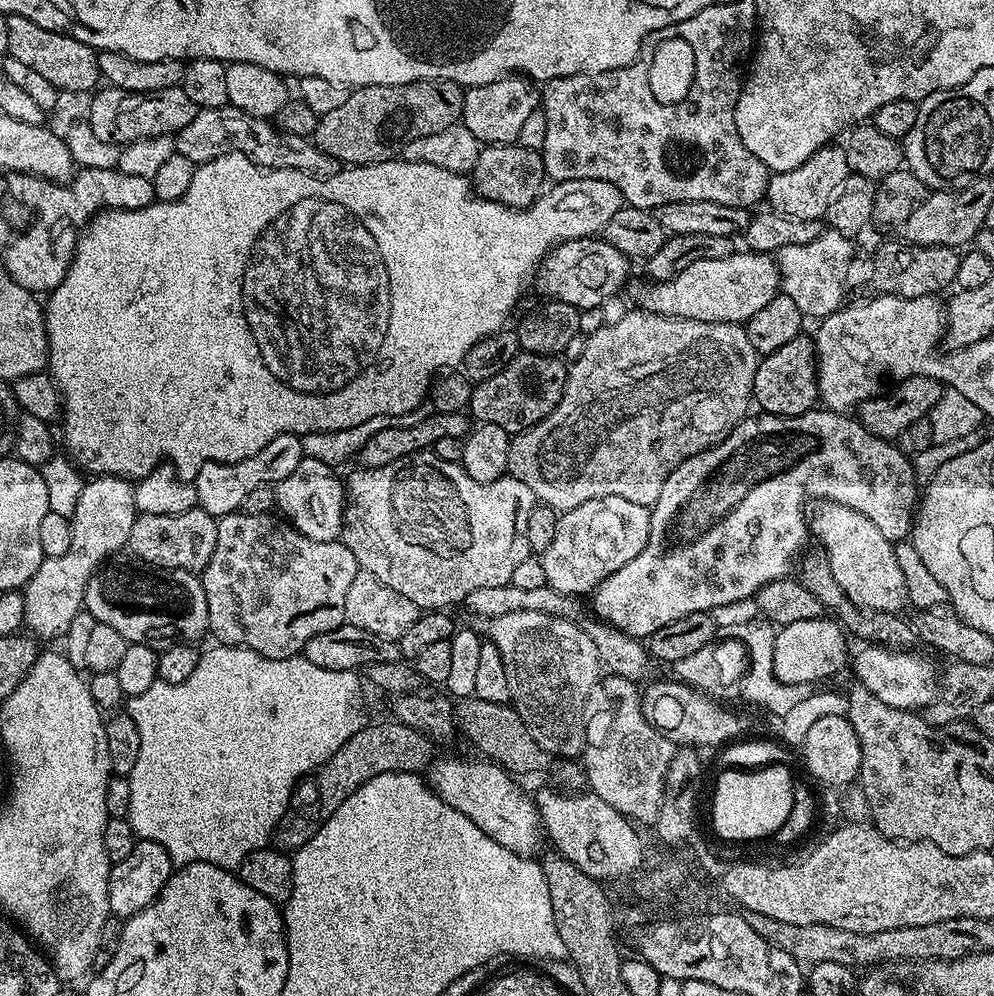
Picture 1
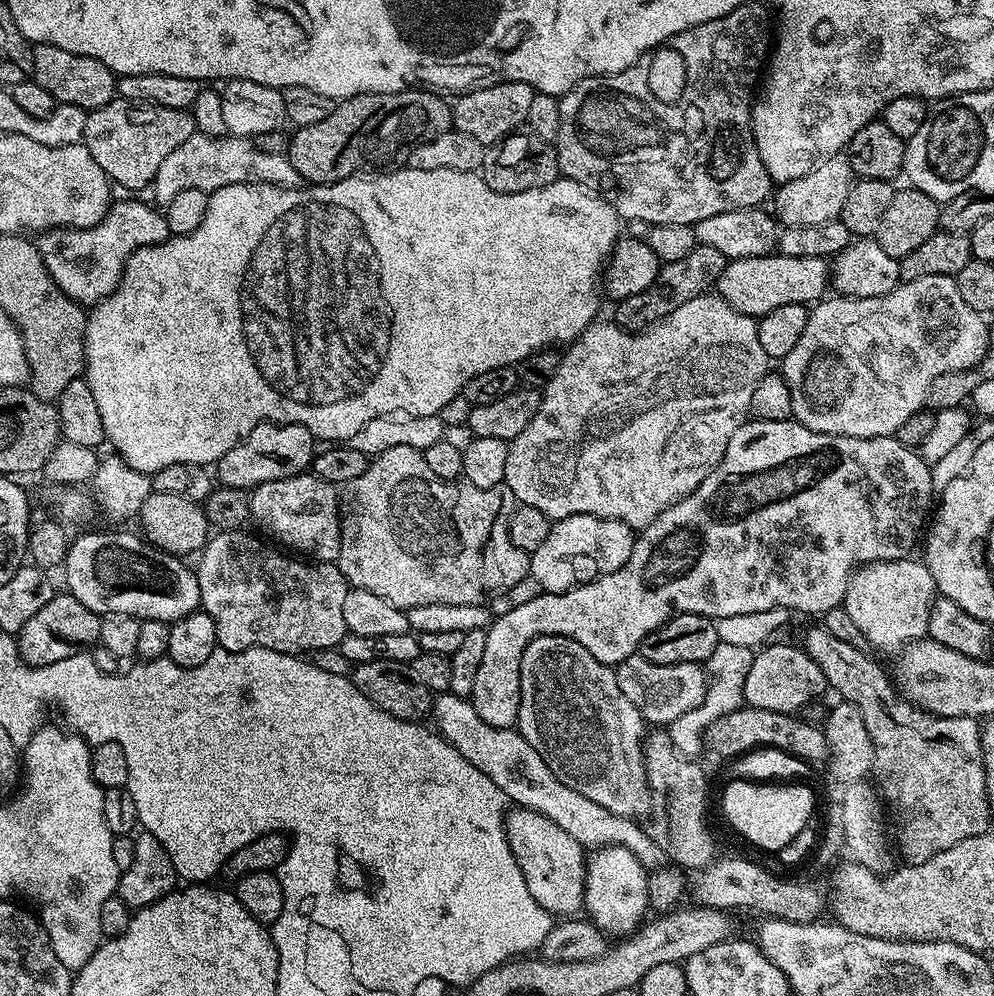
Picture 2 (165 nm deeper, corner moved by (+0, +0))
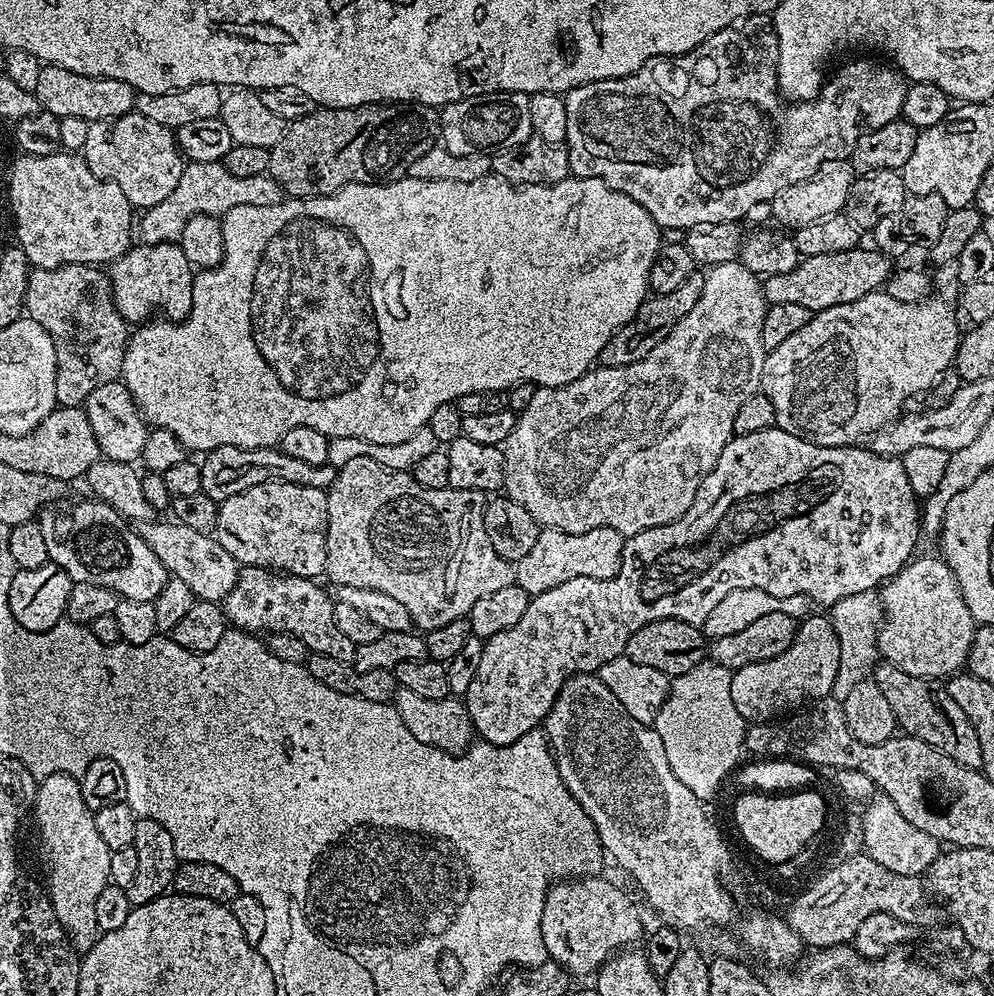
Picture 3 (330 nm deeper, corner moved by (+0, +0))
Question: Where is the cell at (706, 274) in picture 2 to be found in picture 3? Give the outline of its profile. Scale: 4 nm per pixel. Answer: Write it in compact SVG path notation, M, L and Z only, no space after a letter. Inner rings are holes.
M694 274L686 278L686 282L678 286L678 290L670 290L670 294L649 295L648 299L642 302L642 306L638 306L631 322L623 324L610 338L610 342L602 346L599 367L613 368L614 366L630 366L630 362L642 362L642 358L646 358L646 354L650 354L650 350L658 346L660 337L671 330L683 316L690 314L690 310L694 310L694 302L698 302L703 285L704 276Z

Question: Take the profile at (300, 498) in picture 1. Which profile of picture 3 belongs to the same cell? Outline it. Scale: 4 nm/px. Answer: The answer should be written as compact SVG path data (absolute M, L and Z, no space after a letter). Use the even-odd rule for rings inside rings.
M270 482L250 486L242 494L219 501L216 540L236 560L237 564L249 568L266 568L290 576L320 578L325 575L328 554L328 494L325 489L310 486L294 486L290 482Z

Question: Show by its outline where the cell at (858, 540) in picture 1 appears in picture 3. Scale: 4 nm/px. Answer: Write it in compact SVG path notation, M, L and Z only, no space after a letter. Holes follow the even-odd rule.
M939 555L920 556L908 561L908 565L879 589L878 599L886 623L876 637L879 655L885 661L900 667L907 674L931 678L948 678L959 673L967 665L970 646L978 627L970 614L970 606L962 596L962 590L950 570L950 566Z

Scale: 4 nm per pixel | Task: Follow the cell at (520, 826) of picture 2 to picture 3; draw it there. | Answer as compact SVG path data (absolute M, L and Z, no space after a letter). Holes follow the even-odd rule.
M594 875L556 882L544 897L542 942L549 957L576 978L591 977L599 972L611 956L635 945L632 943L646 932L640 921L640 908L632 901L631 894L600 879L599 875Z

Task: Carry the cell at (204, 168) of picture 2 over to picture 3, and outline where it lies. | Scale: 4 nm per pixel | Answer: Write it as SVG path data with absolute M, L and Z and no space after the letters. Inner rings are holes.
M188 162L182 170L182 178L178 178L178 186L158 206L150 206L143 209L141 218L138 220L138 236L145 244L171 244L179 241L181 234L189 220L202 214L223 217L225 212L234 210L234 206L274 206L282 204L286 199L286 194L278 182L274 182L272 177L265 174L262 176L235 176L230 170L226 170L223 162Z

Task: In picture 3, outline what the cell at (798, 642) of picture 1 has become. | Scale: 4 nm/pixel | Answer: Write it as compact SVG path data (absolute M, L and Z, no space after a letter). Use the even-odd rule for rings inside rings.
M827 615L812 616L799 621L796 637L778 658L754 662L732 672L730 698L745 722L772 722L785 714L795 713L813 700L831 693L834 678L840 669L840 643Z

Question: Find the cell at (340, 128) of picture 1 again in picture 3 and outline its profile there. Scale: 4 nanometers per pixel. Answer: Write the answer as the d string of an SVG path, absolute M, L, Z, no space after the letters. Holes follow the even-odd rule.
M389 102L367 104L361 108L321 108L291 121L282 138L270 149L267 175L292 198L330 196L347 184L388 184L408 175L408 167L422 158L426 150L437 147L440 140L440 114L427 104Z

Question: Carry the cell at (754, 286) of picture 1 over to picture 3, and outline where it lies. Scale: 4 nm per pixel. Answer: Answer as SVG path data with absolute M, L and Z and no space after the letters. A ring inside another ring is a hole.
M857 246L850 250L842 250L838 254L818 254L817 256L805 256L801 259L790 274L774 274L763 281L764 298L768 304L778 302L791 302L794 306L806 306L813 314L826 310L830 306L838 306L846 302L854 302L866 294L883 289L888 283L890 273L893 271L893 261L889 260L883 252L875 247Z

